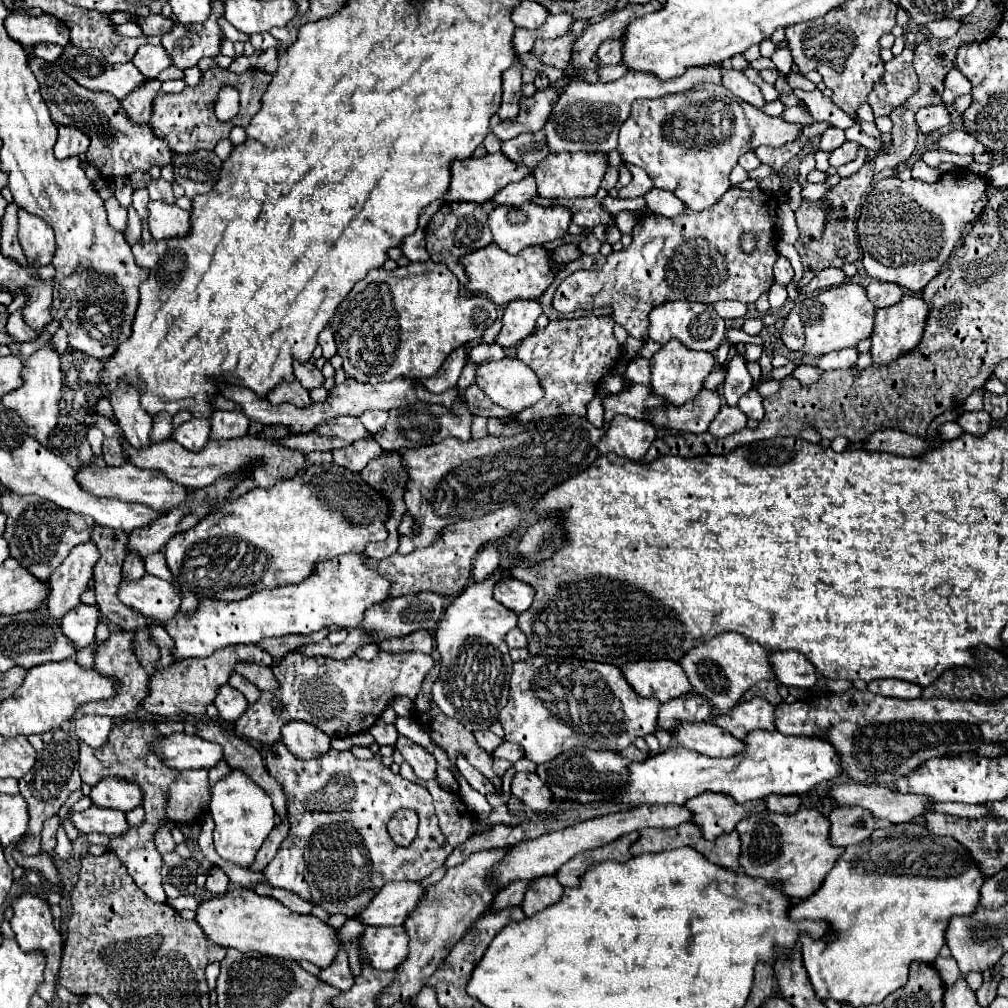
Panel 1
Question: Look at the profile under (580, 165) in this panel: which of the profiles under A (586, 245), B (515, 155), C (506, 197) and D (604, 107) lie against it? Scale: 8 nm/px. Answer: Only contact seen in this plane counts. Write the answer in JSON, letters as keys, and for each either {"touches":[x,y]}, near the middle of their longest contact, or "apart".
{"A":"apart","B":{"touches":[540,162]},"C":{"touches":[535,182]},"D":{"touches":[578,151]}}

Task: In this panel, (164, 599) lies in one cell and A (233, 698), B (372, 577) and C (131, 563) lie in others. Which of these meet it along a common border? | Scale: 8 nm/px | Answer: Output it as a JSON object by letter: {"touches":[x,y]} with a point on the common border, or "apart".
{"A":"apart","B":{"touches":[170,618]},"C":{"touches":[133,579]}}

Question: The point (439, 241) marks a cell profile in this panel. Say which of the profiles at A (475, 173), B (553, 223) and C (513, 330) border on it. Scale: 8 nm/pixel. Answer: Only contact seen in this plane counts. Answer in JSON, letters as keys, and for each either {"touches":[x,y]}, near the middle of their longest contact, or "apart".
{"A":{"touches":[468,201]},"B":{"touches":[488,224]},"C":"apart"}

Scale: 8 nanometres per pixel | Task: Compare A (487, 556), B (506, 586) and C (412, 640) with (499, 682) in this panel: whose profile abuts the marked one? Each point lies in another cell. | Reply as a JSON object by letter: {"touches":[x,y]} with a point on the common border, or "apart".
{"A":{"touches":[486,578]},"B":{"touches":[499,601]},"C":{"touches":[433,643]}}

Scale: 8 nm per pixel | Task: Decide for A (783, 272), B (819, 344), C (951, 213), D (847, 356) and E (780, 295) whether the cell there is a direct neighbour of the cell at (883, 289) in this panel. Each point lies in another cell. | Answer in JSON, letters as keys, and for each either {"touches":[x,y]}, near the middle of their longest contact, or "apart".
{"A":"apart","B":{"touches":[868,298]},"C":{"touches":[891,282]},"D":"apart","E":"apart"}

